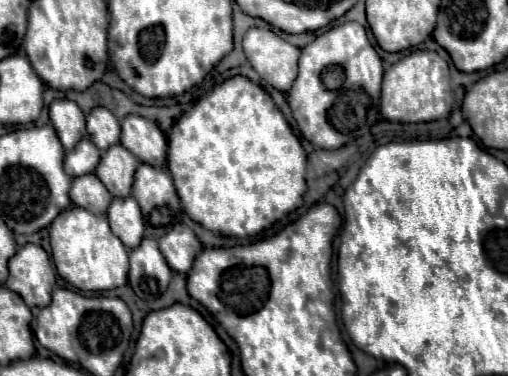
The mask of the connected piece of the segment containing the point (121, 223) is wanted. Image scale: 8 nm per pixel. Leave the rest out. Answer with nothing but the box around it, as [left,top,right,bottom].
[108,197,144,249]

